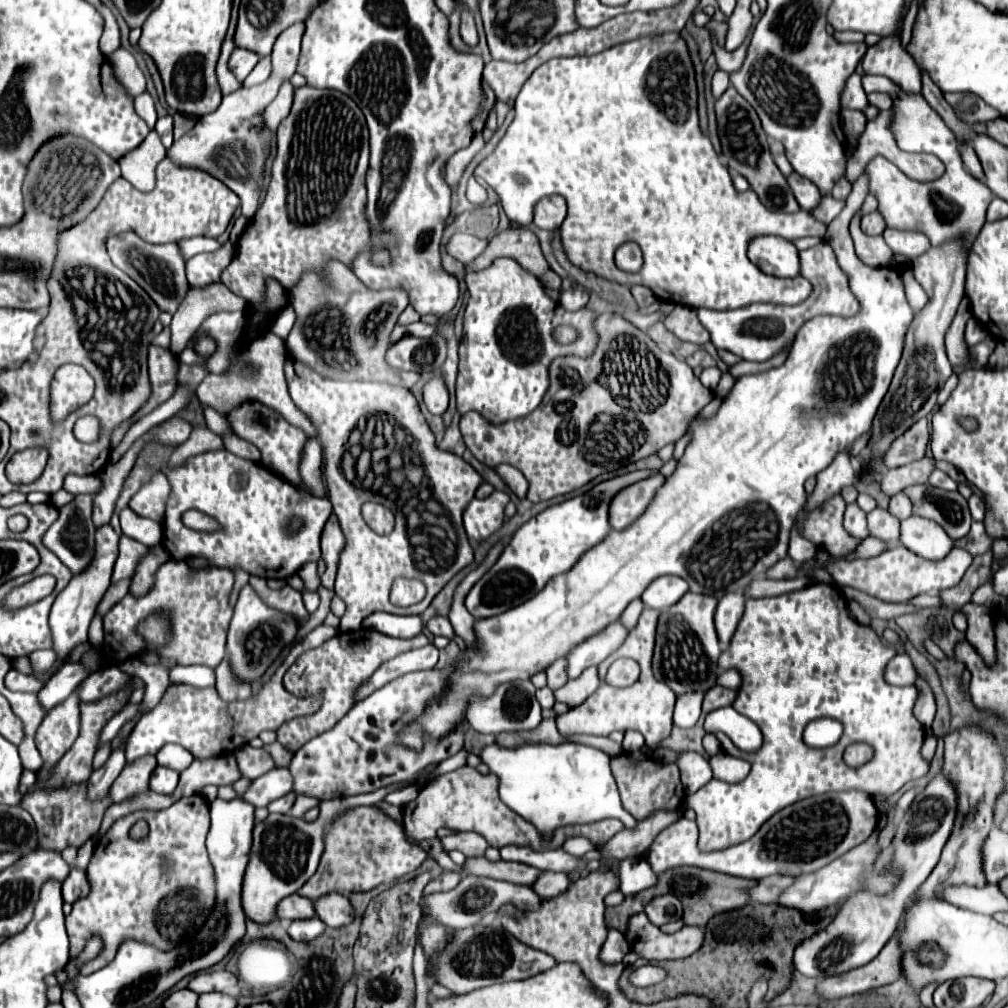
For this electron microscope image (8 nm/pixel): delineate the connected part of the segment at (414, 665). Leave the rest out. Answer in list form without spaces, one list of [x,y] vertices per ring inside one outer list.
[[[428,644],[418,650],[410,650],[406,654],[400,654],[398,658],[392,658],[390,662],[384,662],[358,690],[356,690],[356,702],[368,698],[374,690],[382,688],[386,682],[396,680],[398,676],[404,676],[408,672],[416,670],[430,670],[438,662],[438,648]]]

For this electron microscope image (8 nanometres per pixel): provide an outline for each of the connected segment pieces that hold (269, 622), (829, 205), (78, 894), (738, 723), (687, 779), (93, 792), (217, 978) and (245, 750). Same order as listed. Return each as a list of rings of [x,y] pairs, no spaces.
[[[246,584],[240,590],[238,602],[234,606],[234,616],[230,622],[228,644],[226,644],[234,674],[244,682],[258,680],[266,672],[266,668],[278,658],[282,648],[296,638],[296,632],[298,632],[298,622],[292,616],[266,606],[260,600],[260,596],[252,590],[252,586]]]
[[[822,196],[822,202],[818,204],[818,210],[810,210],[810,214],[814,214],[814,218],[818,218],[820,222],[830,224],[840,214],[842,208],[844,208],[844,202],[834,200],[832,196]]]
[[[72,868],[68,878],[62,882],[62,896],[64,902],[76,902],[80,898],[86,898],[86,894],[90,894],[90,880],[86,870],[80,868]]]
[[[732,706],[710,712],[705,718],[704,730],[708,734],[724,732],[740,750],[746,752],[758,750],[758,746],[762,746],[762,734],[758,726],[752,720],[738,714]]]
[[[680,752],[676,758],[676,764],[680,768],[680,776],[682,776],[682,786],[686,788],[688,794],[694,794],[696,790],[700,790],[706,782],[712,780],[712,770],[706,758],[702,758],[696,752]]]
[[[122,742],[122,746],[118,746],[118,748],[110,754],[108,762],[106,762],[102,768],[98,768],[98,770],[92,772],[92,776],[90,776],[90,780],[88,780],[90,800],[100,800],[100,798],[106,796],[106,792],[108,792],[110,786],[112,786],[112,782],[118,778],[118,774],[122,772],[122,768],[124,768],[124,764],[126,764],[126,754],[124,754],[124,750],[126,750],[126,742]]]
[[[226,970],[220,972],[202,972],[196,974],[190,982],[188,988],[194,990],[196,994],[204,994],[204,992],[232,992],[236,990],[238,978]]]
[[[242,746],[234,752],[234,756],[236,756],[236,762],[238,762],[242,776],[246,776],[250,780],[256,780],[258,776],[266,774],[268,770],[272,770],[276,766],[272,756],[262,748],[256,750],[252,746]]]

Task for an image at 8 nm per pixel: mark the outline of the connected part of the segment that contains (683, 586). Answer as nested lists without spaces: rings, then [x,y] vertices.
[[[660,576],[656,578],[642,594],[642,602],[654,610],[666,610],[688,592],[688,584],[678,576]]]

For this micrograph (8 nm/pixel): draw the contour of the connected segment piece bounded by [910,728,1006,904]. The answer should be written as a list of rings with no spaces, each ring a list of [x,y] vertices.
[[[962,728],[950,732],[944,738],[944,774],[958,792],[956,822],[942,850],[940,862],[932,870],[930,878],[926,878],[920,890],[912,896],[910,904],[914,904],[918,898],[942,900],[940,892],[948,886],[986,886],[986,876],[982,870],[982,842],[986,842],[986,834],[990,834],[990,830],[994,828],[996,798],[1006,790],[1002,756],[998,746],[994,744],[994,738],[978,728]]]

